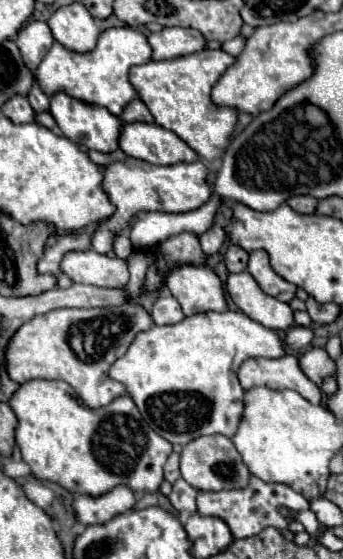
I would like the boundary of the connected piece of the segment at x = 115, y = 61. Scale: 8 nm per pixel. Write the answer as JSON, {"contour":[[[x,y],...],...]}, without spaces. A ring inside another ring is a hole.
{"contour":[[[128,26],[124,28],[108,28],[100,34],[98,46],[86,54],[76,54],[60,46],[58,42],[52,44],[40,66],[36,68],[34,76],[40,88],[50,96],[58,90],[68,92],[76,100],[90,102],[96,106],[104,106],[114,116],[120,116],[122,110],[138,98],[138,92],[130,84],[128,72],[132,66],[146,64],[152,60],[152,48],[148,44],[146,34],[136,32]]]}

